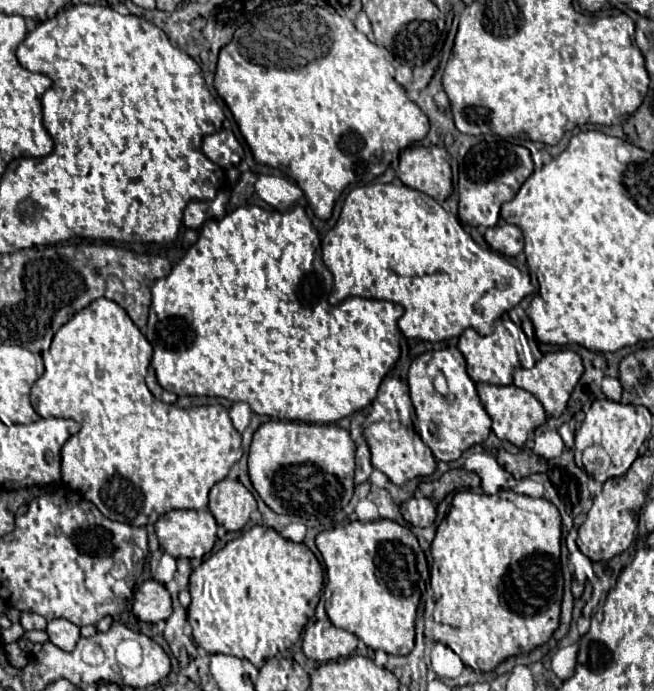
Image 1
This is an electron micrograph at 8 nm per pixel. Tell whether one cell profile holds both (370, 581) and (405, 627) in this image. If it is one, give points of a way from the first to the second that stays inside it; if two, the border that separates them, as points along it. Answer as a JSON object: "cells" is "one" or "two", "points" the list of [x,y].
{"cells":"one","points":[[384,608]]}

